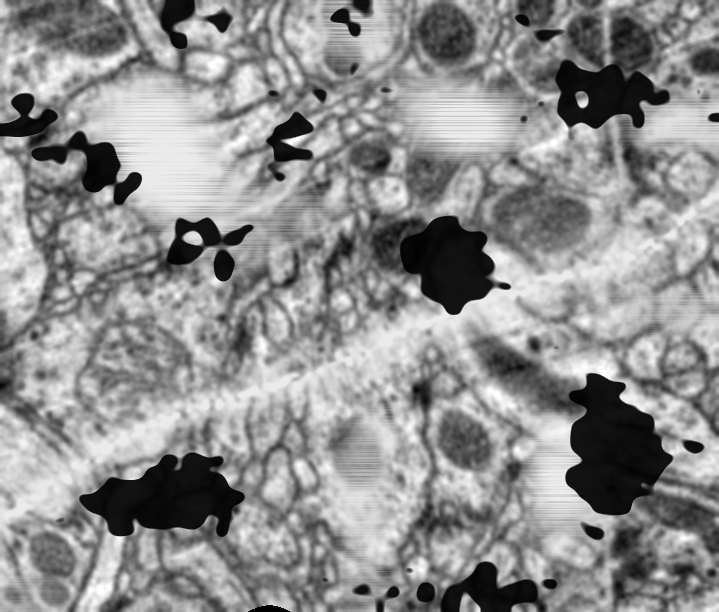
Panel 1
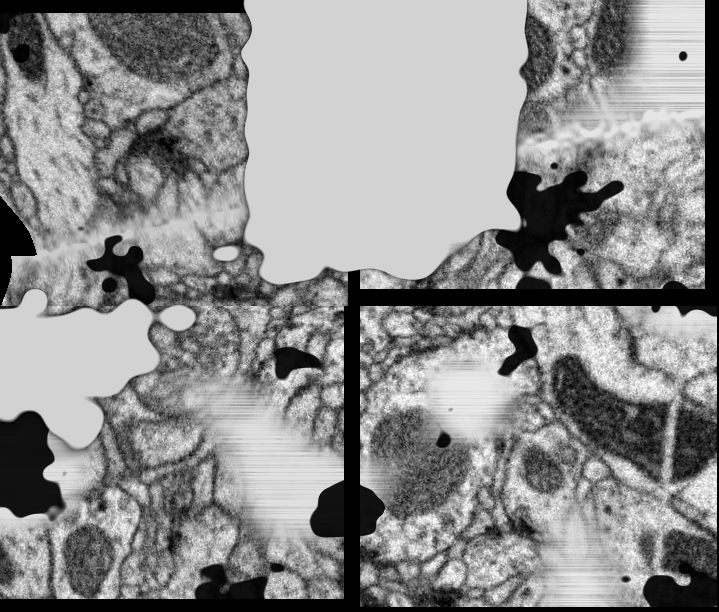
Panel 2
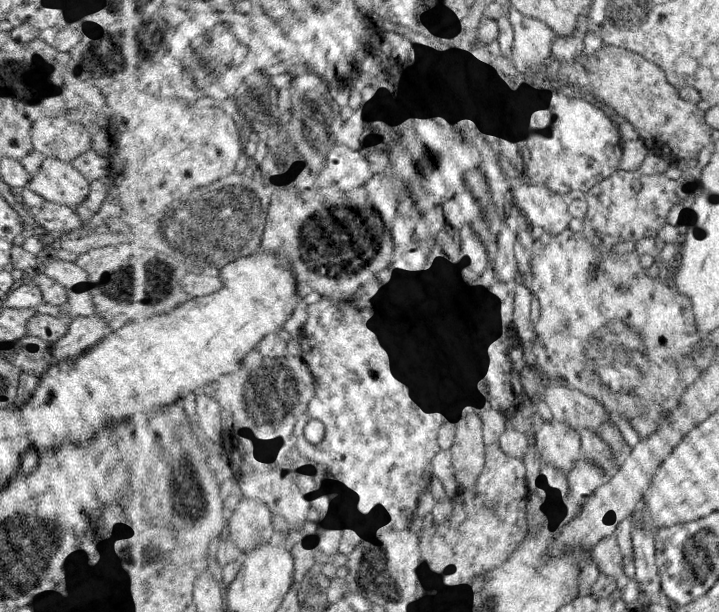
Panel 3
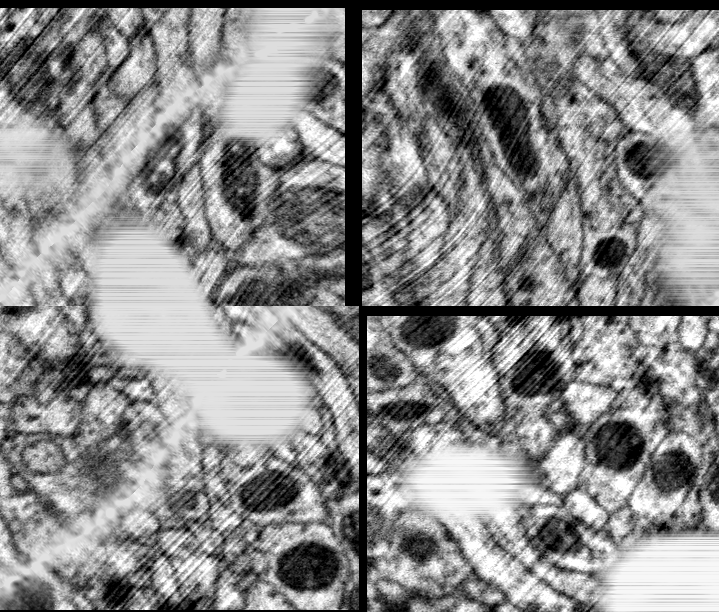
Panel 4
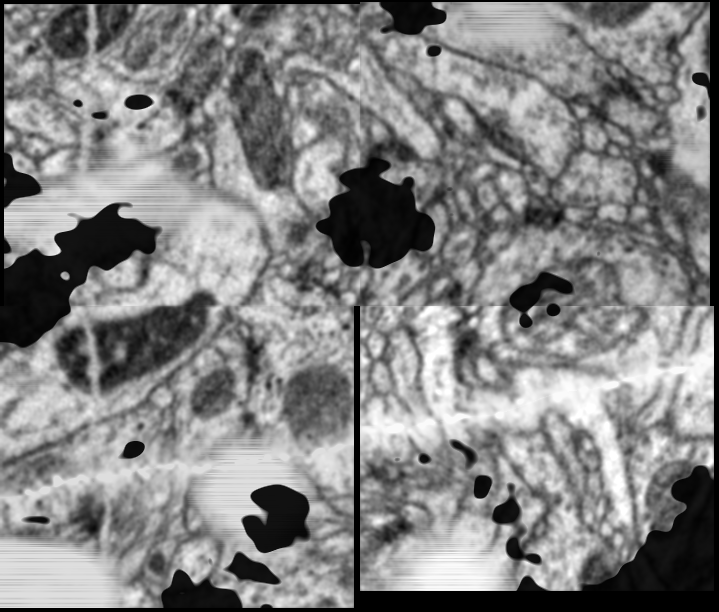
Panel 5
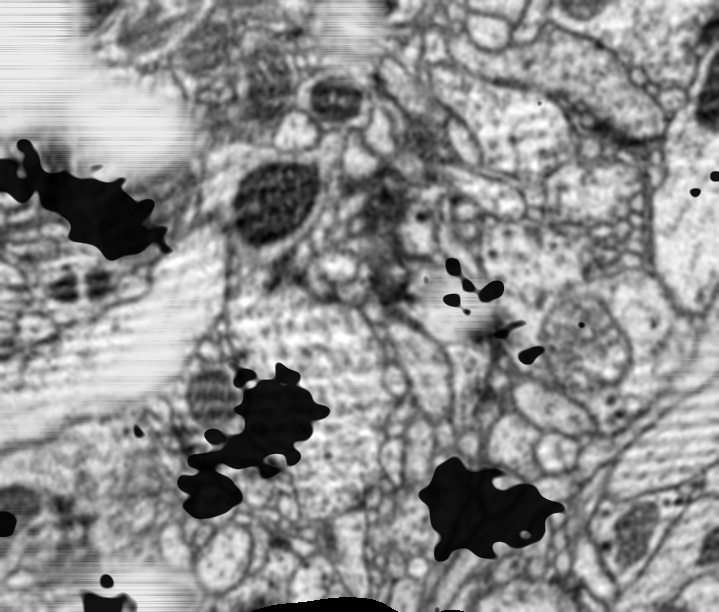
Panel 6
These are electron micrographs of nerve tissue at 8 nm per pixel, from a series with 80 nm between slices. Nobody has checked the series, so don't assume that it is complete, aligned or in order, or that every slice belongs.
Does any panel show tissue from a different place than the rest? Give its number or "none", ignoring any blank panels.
4

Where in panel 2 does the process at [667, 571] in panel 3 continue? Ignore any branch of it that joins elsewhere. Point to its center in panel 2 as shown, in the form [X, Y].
[89, 538]

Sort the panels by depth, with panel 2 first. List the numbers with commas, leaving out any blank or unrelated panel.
2, 5, 1, 6, 3

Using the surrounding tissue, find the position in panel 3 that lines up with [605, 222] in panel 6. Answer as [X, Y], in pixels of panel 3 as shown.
[646, 240]

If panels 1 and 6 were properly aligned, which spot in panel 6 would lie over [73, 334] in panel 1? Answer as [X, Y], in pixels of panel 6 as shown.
[632, 298]

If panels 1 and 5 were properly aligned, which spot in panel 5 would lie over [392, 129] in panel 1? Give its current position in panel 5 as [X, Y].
[307, 80]

